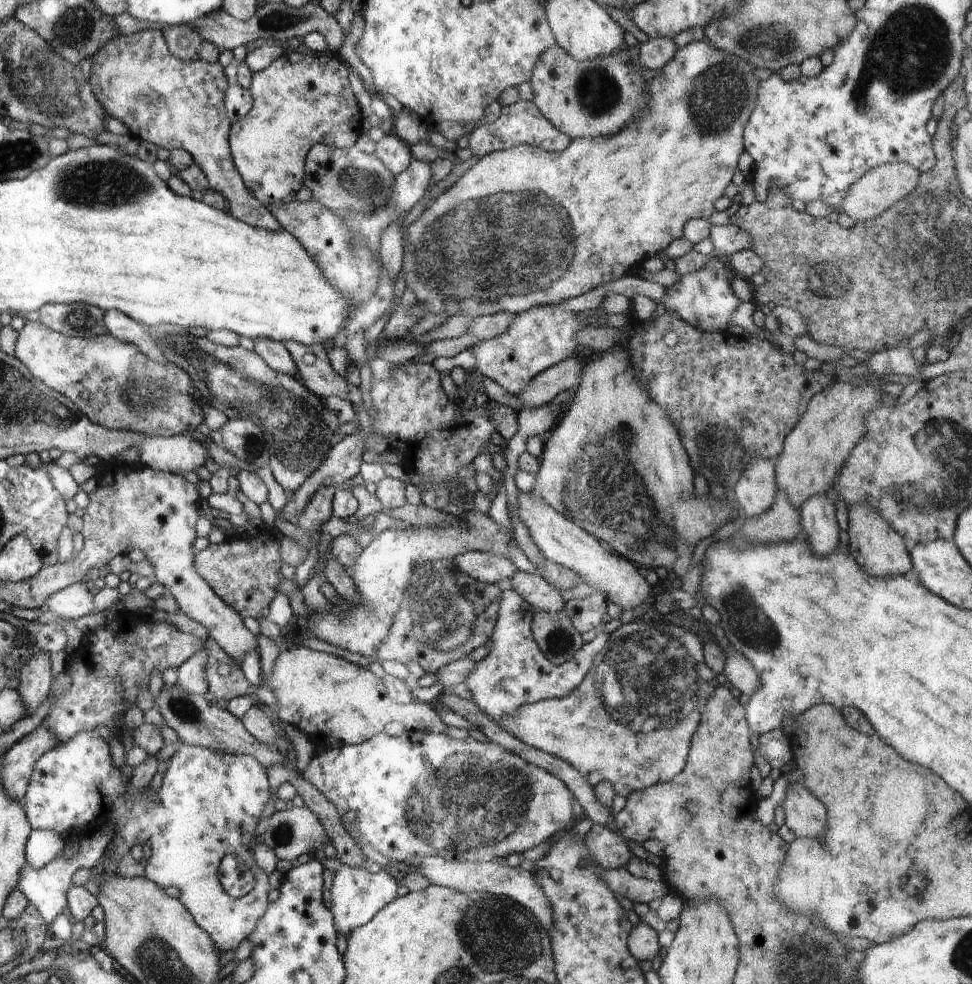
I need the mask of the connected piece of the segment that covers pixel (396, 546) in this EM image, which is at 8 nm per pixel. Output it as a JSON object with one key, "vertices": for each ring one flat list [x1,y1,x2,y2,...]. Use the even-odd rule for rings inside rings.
{"vertices":[[465,510,457,517,457,524,450,526,408,525,402,530,382,531,362,549,352,568,347,570,355,582,358,602,350,604,341,598,340,604,328,616,312,612,308,616,307,630,338,648,361,654,370,662,378,661,378,648,390,634,390,626,404,598,404,590,408,590,416,570,432,562,452,561,455,556,468,551,491,552,510,560,510,548,517,545,512,527,502,527,488,513]]}

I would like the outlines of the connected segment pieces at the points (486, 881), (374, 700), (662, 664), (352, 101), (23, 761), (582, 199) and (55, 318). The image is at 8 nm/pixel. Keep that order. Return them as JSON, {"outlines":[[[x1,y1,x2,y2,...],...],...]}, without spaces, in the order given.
{"outlines":[[[438,855,422,856,422,858,410,858,405,863,406,866,414,868,414,872,421,874,430,882,430,885,440,885,463,893,488,892,493,895,506,896,520,902,522,906,528,908,530,913,537,918,540,925,548,934,554,930,554,916,552,916,552,904,542,892,540,884,532,873,521,869,518,865,511,867,505,862,464,860,457,861,445,859]],[[308,647,282,649,274,662,267,687,276,695,276,716,284,724,302,730,315,746,339,749,357,745,384,731,388,722,404,724,406,731,446,733,447,726,428,702,414,700,403,705,387,695,383,679,361,667,323,651]],[[640,617,640,619,630,623,622,623,619,628,608,634,606,646,596,654,590,672,586,674,586,678,580,683,580,686,572,691,572,694,569,694,566,698,540,700,540,702,535,702,534,704,520,706,516,710,516,716,502,718,498,724,502,729,508,731,508,734,520,739,520,742,525,742,528,746,542,750,542,752,556,756,556,758,564,759,564,762,568,762,572,768,576,768,586,778,586,782,592,788,600,784,600,782,610,782,616,795,627,798,637,790,644,790,649,786,672,780,677,774,680,774,688,758,691,736,694,736,694,732,698,730,698,724,702,720,702,712,704,712,712,692,716,690,718,685,714,670,710,670,708,664,706,664,705,656,703,655,703,644,694,631,674,625,672,622,664,620,646,621]],[[303,48,284,52,268,68,253,73,249,89,252,108,242,120,231,123,228,142,246,190,265,207,272,202,290,202,296,198,296,192,303,185,305,158,312,145,320,143,347,149,354,147,358,137,366,131,366,121,348,81,348,64,339,55,317,55]],[[42,726,32,730,15,742,4,753,2,770,4,770,4,790,10,798,23,802,31,777,34,776,35,765,54,749,59,743,56,738]],[[705,39,693,41,683,48,678,48,674,58,652,80,646,82,644,88,648,94,648,108,644,108,642,114,638,116,642,120,638,118,632,120,632,126,626,126,624,132,614,134,612,138,594,138,594,140,578,137,560,152,548,152,538,147,520,145,480,157,478,163,468,169,449,189,434,197,416,222,406,227,404,238,406,244,403,246,405,286,414,292,417,302,424,306,425,311,432,314,447,314,448,317,464,314,464,316,472,316,472,319,502,311,516,314,516,318,512,320,512,326,508,326,504,334,484,339,470,349,476,356,476,370,479,374,494,380,496,384,514,396,520,394,538,373,571,356,579,345,576,341,578,330,589,326,600,326,592,322,588,316,584,316,584,313,572,314,562,310,558,306,560,302,590,292,602,283,618,280,628,275,635,267,641,269,648,257,657,256,658,252,662,252,676,238,683,236,684,225,688,220,710,218,714,211,713,203,724,195,724,190,732,182,734,174,739,171,738,161,744,152,744,125,754,110,760,81,753,70,754,67,744,62,742,58,714,48]],[[54,304,42,306,40,320,51,328,69,337,94,338,105,335,104,312,88,304]]]}

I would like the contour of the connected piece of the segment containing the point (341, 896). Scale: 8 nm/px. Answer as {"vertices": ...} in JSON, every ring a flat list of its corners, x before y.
{"vertices":[[341,864,334,873,329,889,336,930,347,937,352,930,372,920,374,914,397,897,396,889,396,881,386,871,375,870,372,866,352,868,347,864]]}

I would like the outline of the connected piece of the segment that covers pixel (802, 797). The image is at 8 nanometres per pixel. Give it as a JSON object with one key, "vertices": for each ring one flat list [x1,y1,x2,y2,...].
{"vertices":[[801,780,788,785,782,808,786,816,786,826,798,838,818,840,824,836,828,824,826,807,808,792]]}

